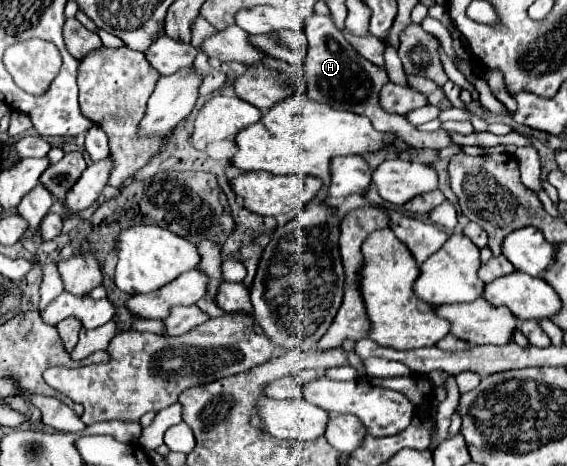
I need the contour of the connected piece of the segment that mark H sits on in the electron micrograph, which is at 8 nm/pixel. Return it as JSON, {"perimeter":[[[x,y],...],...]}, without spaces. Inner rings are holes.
{"perimeter":[[[310,16],[306,22],[306,34],[308,34],[308,56],[304,64],[304,74],[308,82],[308,98],[316,102],[330,104],[338,110],[350,110],[362,116],[368,116],[372,126],[376,130],[398,130],[398,138],[408,142],[414,148],[448,148],[452,146],[448,134],[444,130],[436,132],[420,132],[416,126],[412,126],[404,116],[386,112],[380,106],[380,90],[388,82],[388,74],[384,68],[368,62],[362,58],[350,42],[346,42],[344,34],[334,26],[330,16]]]}

